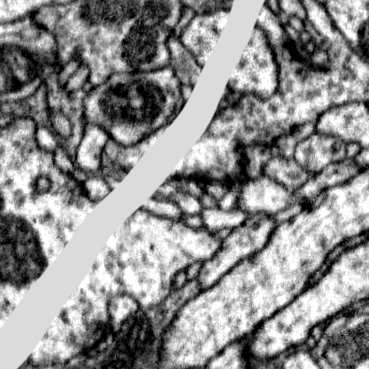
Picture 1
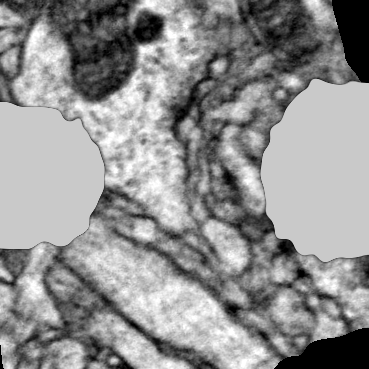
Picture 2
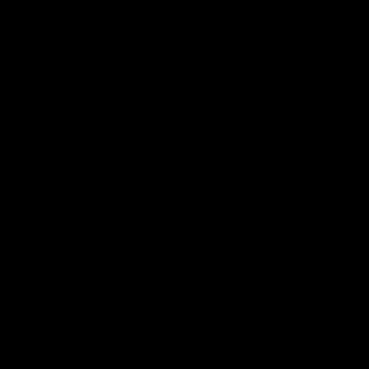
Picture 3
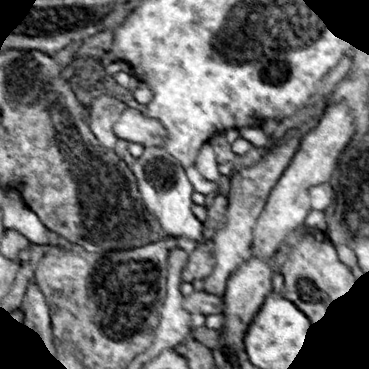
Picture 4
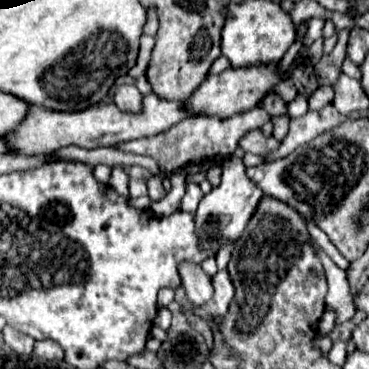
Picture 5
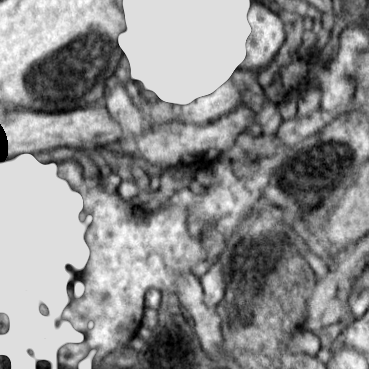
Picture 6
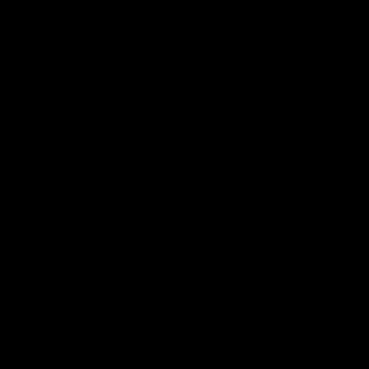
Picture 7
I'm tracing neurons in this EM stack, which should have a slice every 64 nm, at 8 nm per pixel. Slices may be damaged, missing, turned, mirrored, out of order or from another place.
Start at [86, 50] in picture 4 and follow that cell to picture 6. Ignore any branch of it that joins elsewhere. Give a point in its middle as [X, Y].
[124, 359]

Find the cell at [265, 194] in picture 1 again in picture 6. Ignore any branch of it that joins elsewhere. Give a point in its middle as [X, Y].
[227, 204]

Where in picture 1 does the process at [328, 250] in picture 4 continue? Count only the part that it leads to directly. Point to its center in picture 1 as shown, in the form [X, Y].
[113, 27]

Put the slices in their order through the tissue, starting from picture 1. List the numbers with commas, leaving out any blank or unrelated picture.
1, 2, 6, 5, 4

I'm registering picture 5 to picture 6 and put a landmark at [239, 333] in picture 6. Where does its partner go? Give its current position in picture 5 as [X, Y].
[251, 332]

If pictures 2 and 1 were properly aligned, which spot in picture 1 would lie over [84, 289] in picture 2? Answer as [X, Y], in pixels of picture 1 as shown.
[241, 341]

